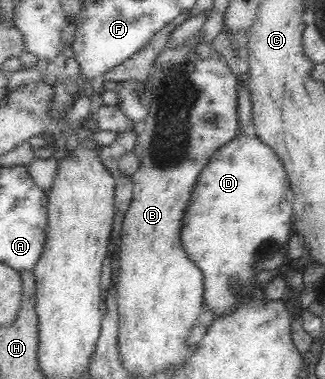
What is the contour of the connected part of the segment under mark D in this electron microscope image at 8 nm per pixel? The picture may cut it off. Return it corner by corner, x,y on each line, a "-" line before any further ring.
239,132
210,154
194,182
190,202
182,214
180,242
190,261
202,271
203,307
209,308
216,319
233,313
238,305
262,293
264,285
257,280
262,268
256,266
286,249
292,234
293,196
280,158
258,137

